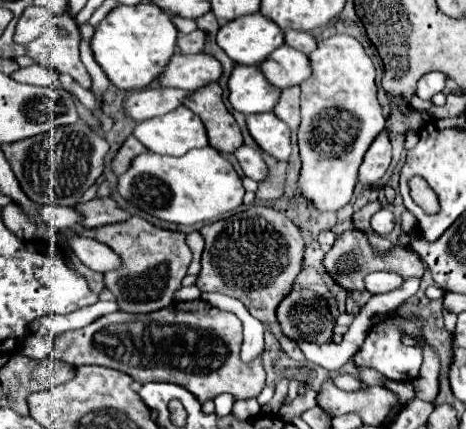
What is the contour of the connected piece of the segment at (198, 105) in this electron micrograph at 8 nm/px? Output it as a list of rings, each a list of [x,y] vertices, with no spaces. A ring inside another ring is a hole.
[[[212,83],[202,91],[196,91],[194,95],[190,95],[190,99],[186,99],[184,105],[202,119],[208,131],[210,147],[220,153],[232,155],[238,147],[244,145],[240,127],[222,101],[220,85]]]

